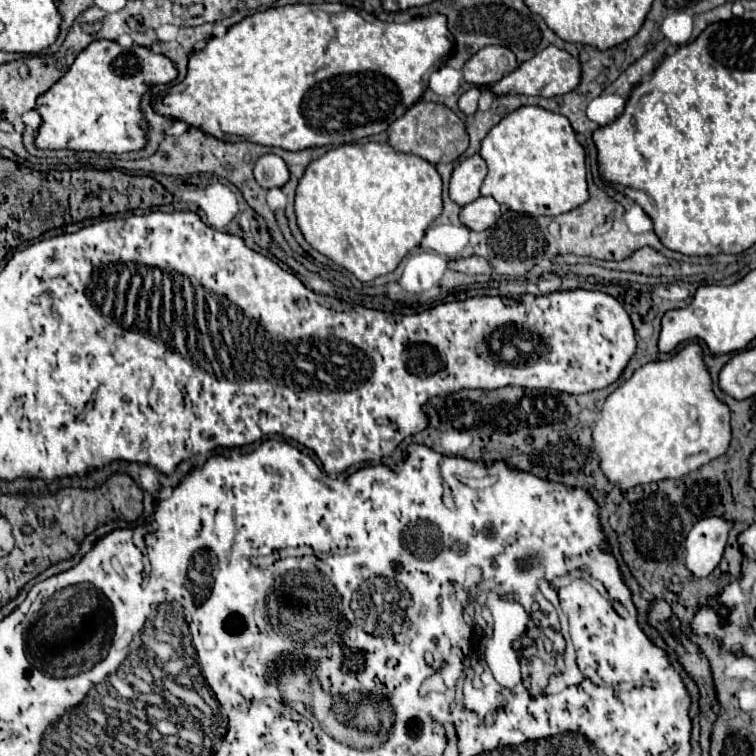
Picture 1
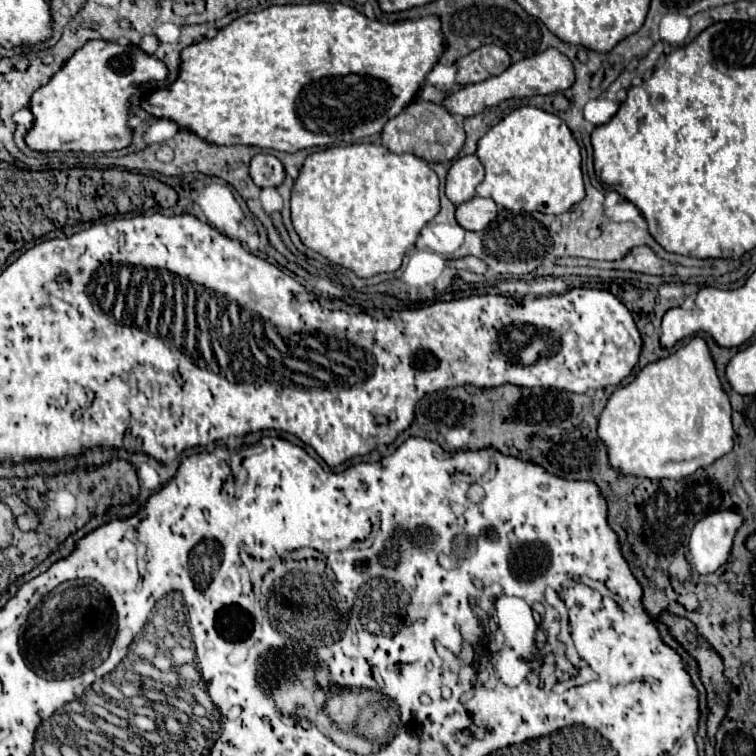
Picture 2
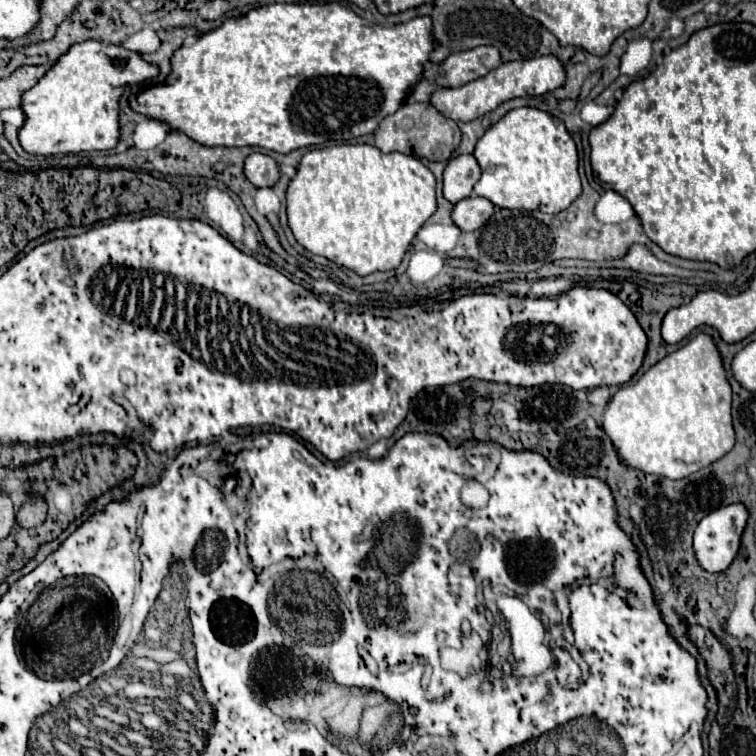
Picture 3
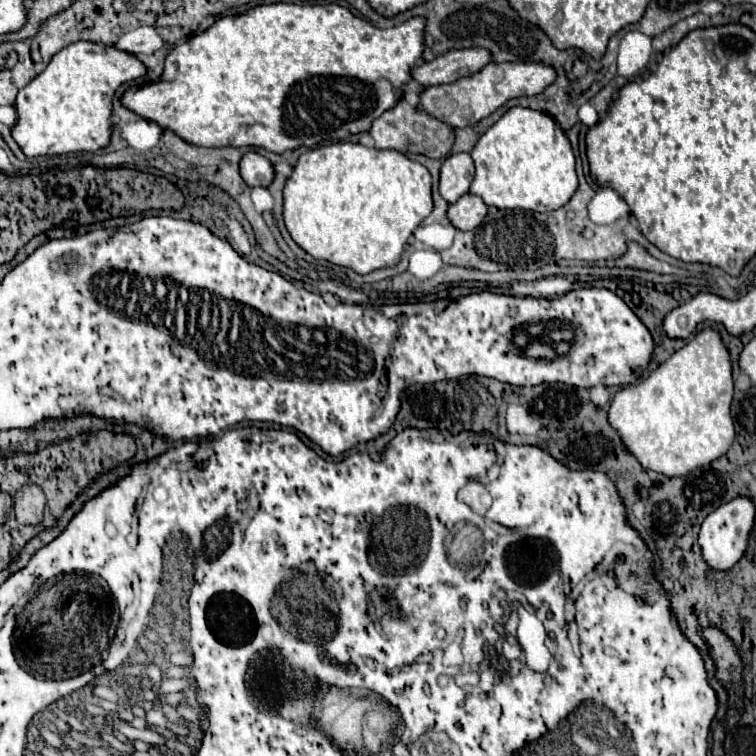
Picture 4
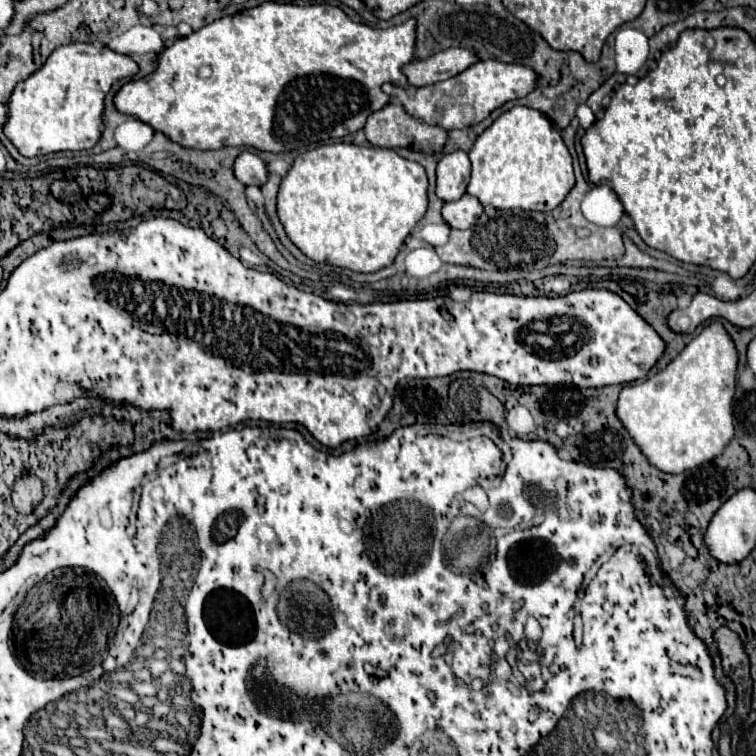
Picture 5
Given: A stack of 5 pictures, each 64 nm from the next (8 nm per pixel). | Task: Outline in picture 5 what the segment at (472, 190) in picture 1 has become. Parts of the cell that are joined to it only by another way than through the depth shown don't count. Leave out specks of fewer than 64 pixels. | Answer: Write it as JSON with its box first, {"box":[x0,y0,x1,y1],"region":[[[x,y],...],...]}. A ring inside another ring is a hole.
{"box":[436,150,470,202],"region":[[[456,150],[440,158],[436,166],[436,196],[444,202],[462,198],[466,184],[470,180],[470,160],[468,154]]]}

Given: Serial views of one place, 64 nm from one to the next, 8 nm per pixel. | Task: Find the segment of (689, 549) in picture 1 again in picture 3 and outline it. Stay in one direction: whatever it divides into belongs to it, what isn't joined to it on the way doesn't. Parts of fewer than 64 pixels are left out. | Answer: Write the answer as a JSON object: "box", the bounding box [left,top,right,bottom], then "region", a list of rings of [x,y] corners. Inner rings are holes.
{"box":[694,504,748,572],"region":[[[728,504],[710,512],[694,532],[694,550],[700,566],[708,572],[724,572],[738,556],[742,534],[748,522],[748,508],[744,504]]]}

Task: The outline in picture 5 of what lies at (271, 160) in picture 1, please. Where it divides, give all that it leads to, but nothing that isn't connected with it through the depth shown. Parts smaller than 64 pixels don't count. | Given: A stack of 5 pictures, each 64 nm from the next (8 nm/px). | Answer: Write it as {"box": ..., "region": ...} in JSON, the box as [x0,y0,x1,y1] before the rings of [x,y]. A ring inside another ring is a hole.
{"box":[234,150,268,186],"region":[[[244,150],[238,158],[236,158],[236,164],[234,164],[234,176],[244,184],[244,186],[262,186],[266,182],[266,176],[268,176],[268,170],[266,170],[266,164],[252,152]]]}

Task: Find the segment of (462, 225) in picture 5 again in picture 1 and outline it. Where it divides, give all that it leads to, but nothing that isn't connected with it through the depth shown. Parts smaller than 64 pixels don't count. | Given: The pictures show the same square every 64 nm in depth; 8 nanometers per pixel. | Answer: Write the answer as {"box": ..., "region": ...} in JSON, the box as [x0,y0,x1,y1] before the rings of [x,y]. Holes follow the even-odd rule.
{"box":[460,198,500,230],"region":[[[476,198],[474,202],[462,206],[460,222],[470,230],[486,230],[500,218],[500,204],[494,198]]]}

